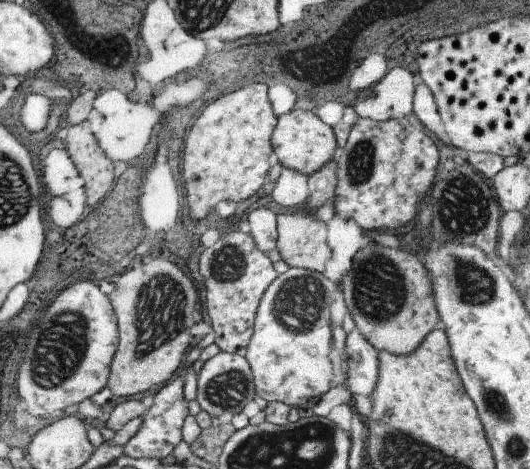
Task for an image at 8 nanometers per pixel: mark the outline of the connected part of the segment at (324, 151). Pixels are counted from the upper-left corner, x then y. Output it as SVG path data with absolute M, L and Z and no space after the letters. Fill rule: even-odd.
M294 109L289 114L280 116L272 136L275 160L281 166L312 175L320 172L324 166L337 159L341 149L338 146L336 131L313 113Z

